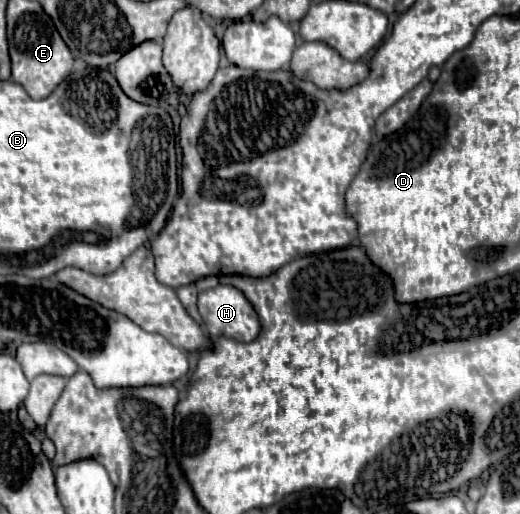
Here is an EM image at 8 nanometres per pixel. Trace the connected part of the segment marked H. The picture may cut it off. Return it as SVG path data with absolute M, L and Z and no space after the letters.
M218 285L214 289L202 291L198 295L198 311L202 315L204 327L212 337L230 337L236 341L254 341L260 333L260 321L258 313L252 307L252 303L246 299L246 295L236 289L234 285Z

